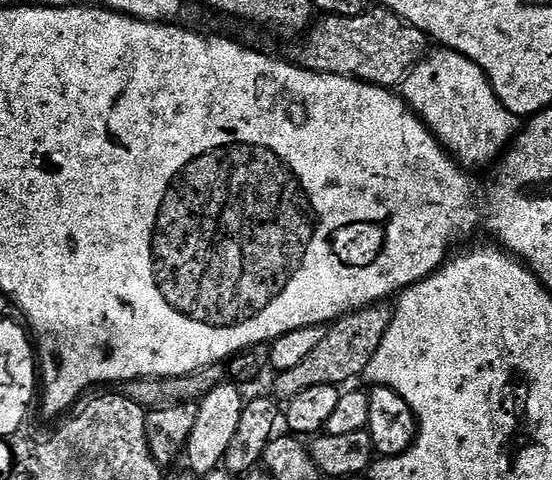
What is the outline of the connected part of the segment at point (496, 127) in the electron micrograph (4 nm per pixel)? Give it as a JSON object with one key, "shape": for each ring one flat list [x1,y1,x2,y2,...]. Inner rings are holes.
{"shape":[[441,47,436,51,440,52,429,51,404,77,399,95,445,148,507,149,518,135,517,116,502,106,486,74,470,58,451,48]]}

